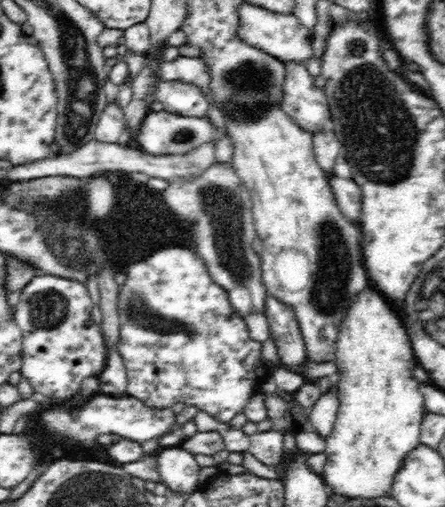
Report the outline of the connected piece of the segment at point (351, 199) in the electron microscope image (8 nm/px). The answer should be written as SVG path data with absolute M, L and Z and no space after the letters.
M327 173L337 205L349 220L357 221L362 208L362 191L352 178L341 178Z

